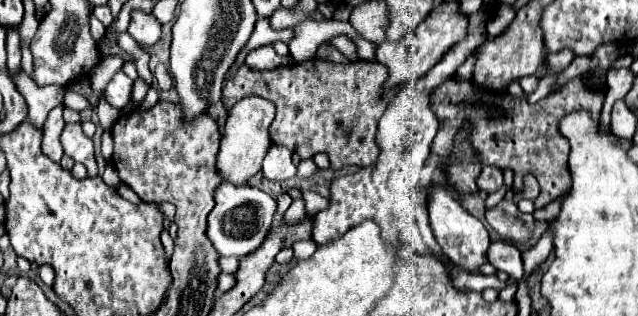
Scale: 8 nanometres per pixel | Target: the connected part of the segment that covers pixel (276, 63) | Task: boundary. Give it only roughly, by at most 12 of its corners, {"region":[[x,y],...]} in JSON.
{"region":[[272,45],[252,49],[244,61],[254,69],[274,69],[292,63]]}

